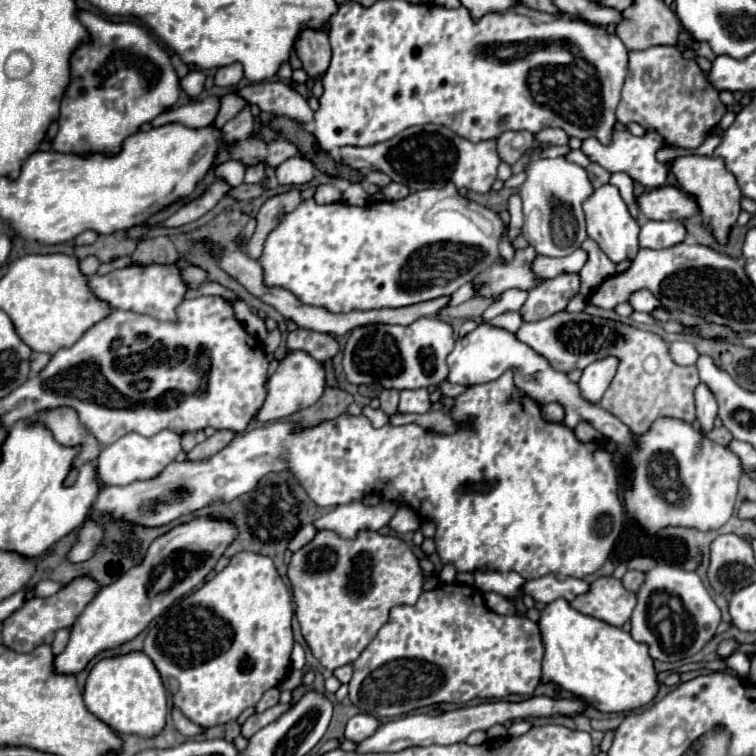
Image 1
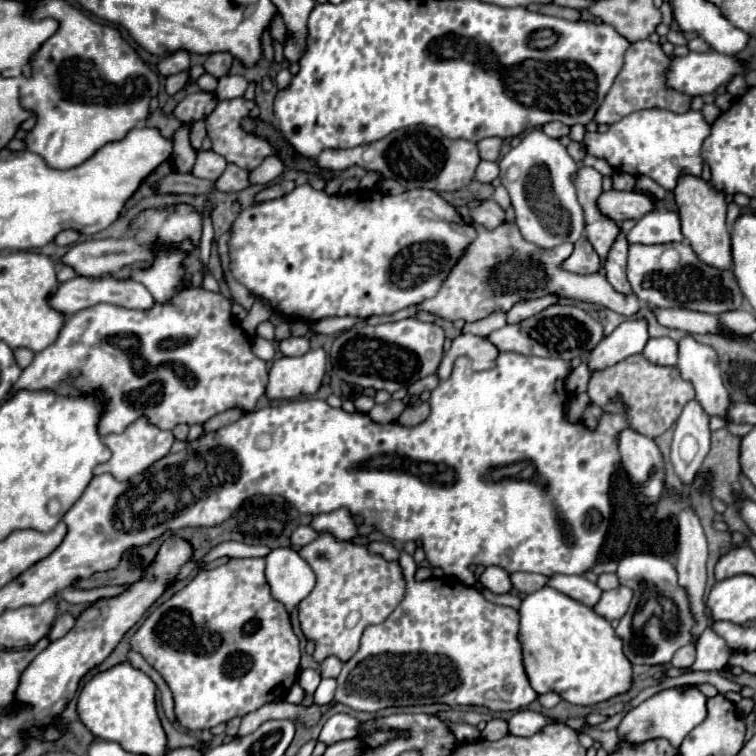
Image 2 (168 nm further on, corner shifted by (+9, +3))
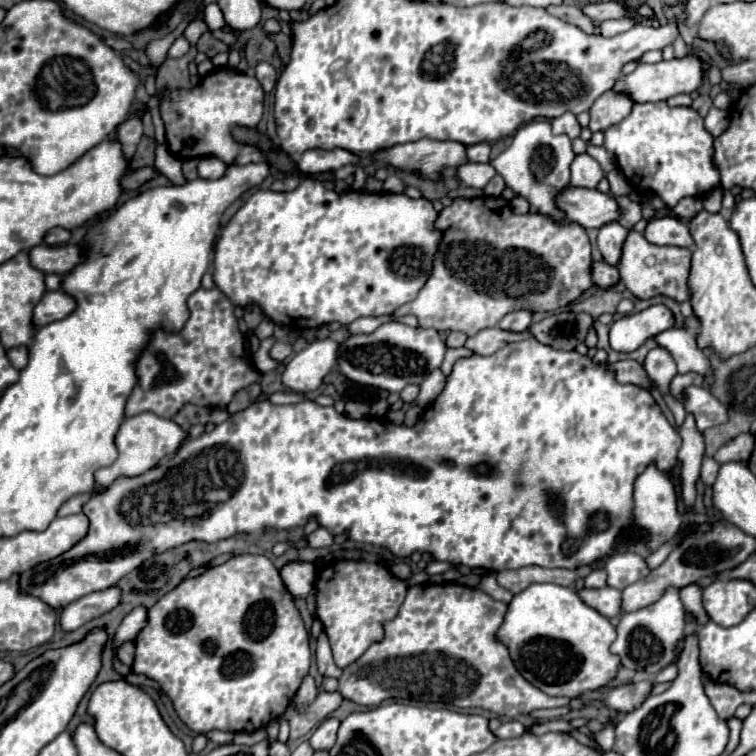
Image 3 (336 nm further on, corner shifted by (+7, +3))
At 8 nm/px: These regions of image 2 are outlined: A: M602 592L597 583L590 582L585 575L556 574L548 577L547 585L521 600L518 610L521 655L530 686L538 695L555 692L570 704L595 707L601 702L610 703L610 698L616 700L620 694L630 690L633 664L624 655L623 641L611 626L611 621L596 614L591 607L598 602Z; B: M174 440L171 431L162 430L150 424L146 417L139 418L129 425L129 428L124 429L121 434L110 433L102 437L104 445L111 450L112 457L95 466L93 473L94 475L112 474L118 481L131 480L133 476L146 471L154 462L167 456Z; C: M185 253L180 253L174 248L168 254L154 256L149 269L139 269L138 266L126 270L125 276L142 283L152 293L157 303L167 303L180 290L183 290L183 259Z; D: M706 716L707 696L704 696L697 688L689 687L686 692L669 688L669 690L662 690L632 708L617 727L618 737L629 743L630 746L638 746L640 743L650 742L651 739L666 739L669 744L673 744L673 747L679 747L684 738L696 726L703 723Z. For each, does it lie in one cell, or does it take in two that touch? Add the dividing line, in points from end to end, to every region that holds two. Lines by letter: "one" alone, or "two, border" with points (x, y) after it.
A: two, border (547, 585), (569, 596), (590, 607)
B: one
C: one
D: one

